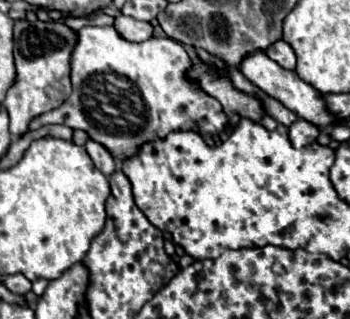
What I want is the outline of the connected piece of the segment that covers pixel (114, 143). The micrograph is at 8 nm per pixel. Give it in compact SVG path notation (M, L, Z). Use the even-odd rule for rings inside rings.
M86 25L78 33L72 49L70 79L72 95L46 115L30 123L30 129L42 125L66 125L88 133L88 137L106 147L112 157L122 163L136 155L144 143L164 139L170 131L220 133L228 125L228 115L222 105L202 87L188 79L192 59L184 47L168 37L150 37L142 43L122 39L114 27ZM138 89L140 93L132 93Z

